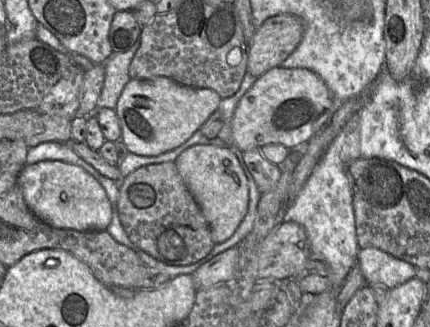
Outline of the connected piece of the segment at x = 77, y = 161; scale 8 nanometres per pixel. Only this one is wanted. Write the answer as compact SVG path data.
M52 141L32 146L28 149L26 160L26 165L31 165L40 161L62 161L76 165L92 175L104 188L103 184L98 178L99 175L96 172L96 169L80 158L64 142Z

